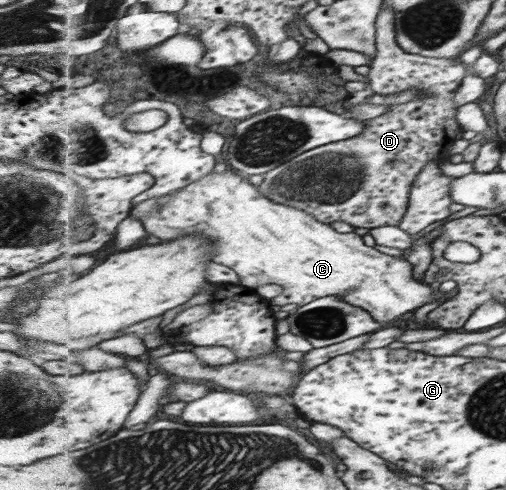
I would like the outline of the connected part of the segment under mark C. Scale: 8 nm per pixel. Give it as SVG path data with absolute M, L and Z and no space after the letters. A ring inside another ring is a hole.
M227 167L224 172L210 173L187 188L134 205L131 215L143 222L149 235L162 241L195 233L213 239L216 246L211 260L231 268L239 276L239 284L253 289L264 284L284 286L284 293L278 296L275 307L283 304L300 307L325 296L343 295L352 305L368 310L379 322L395 324L403 314L425 304L440 302L441 306L445 305L443 298L433 297L435 291L431 284L414 277L413 265L407 259L387 256L367 246L362 236L355 232L337 232L332 225L317 220L311 213L276 203L236 169Z

